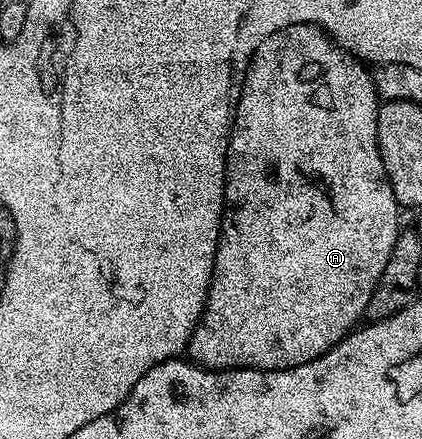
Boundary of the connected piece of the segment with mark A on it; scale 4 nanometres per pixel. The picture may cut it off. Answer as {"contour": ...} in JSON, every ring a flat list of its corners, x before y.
{"contour":[[289,25,268,35,268,39,260,43,246,70,242,95,234,107,230,142,226,148,226,204,222,214,222,230,214,256,206,307,188,346,189,356,197,364,207,369,291,369,327,353,363,320,368,299,372,299,372,291,380,275,384,275,384,267,388,267,392,247,396,247,400,232,400,206,392,191,392,183,388,183,384,163,380,161,376,135,379,104,371,70,354,54,341,49,338,42,323,33,317,25]]}

